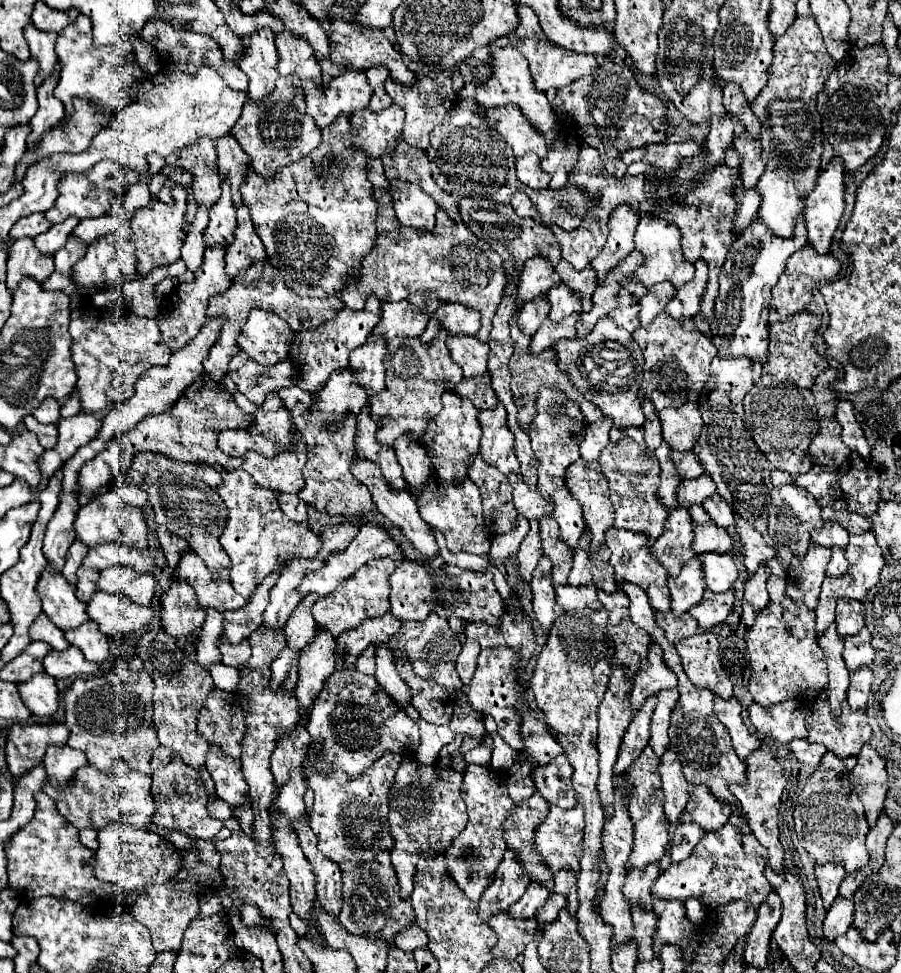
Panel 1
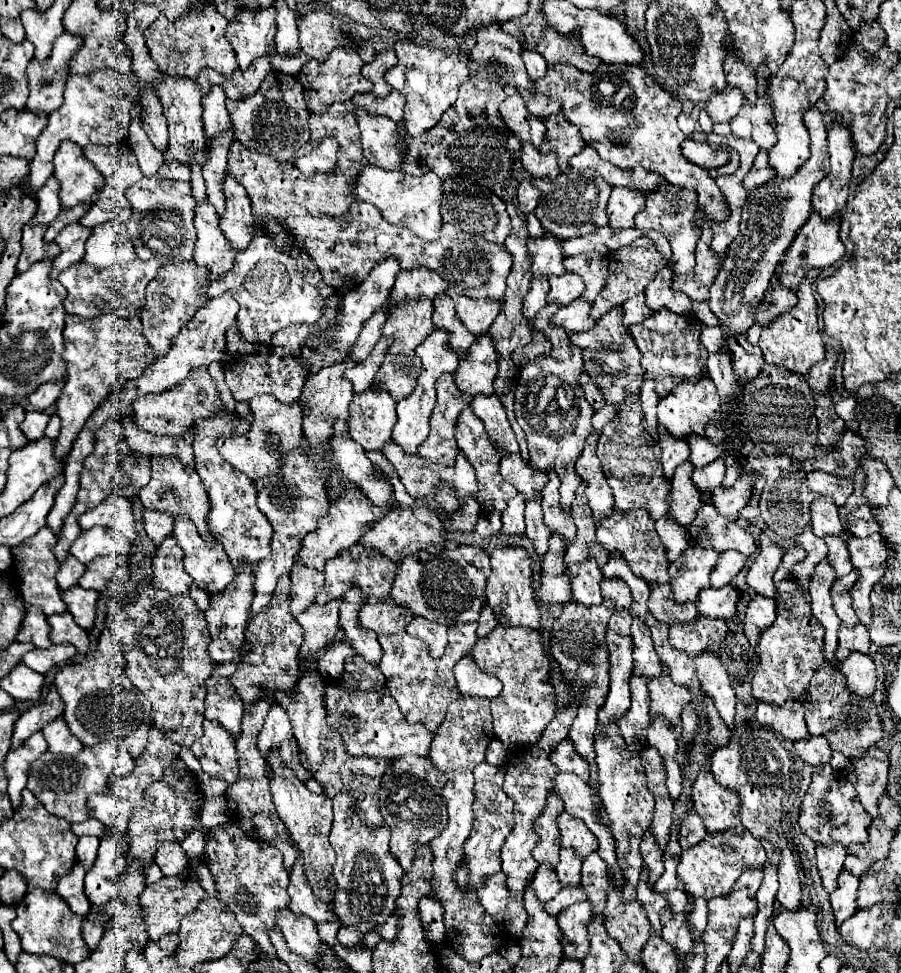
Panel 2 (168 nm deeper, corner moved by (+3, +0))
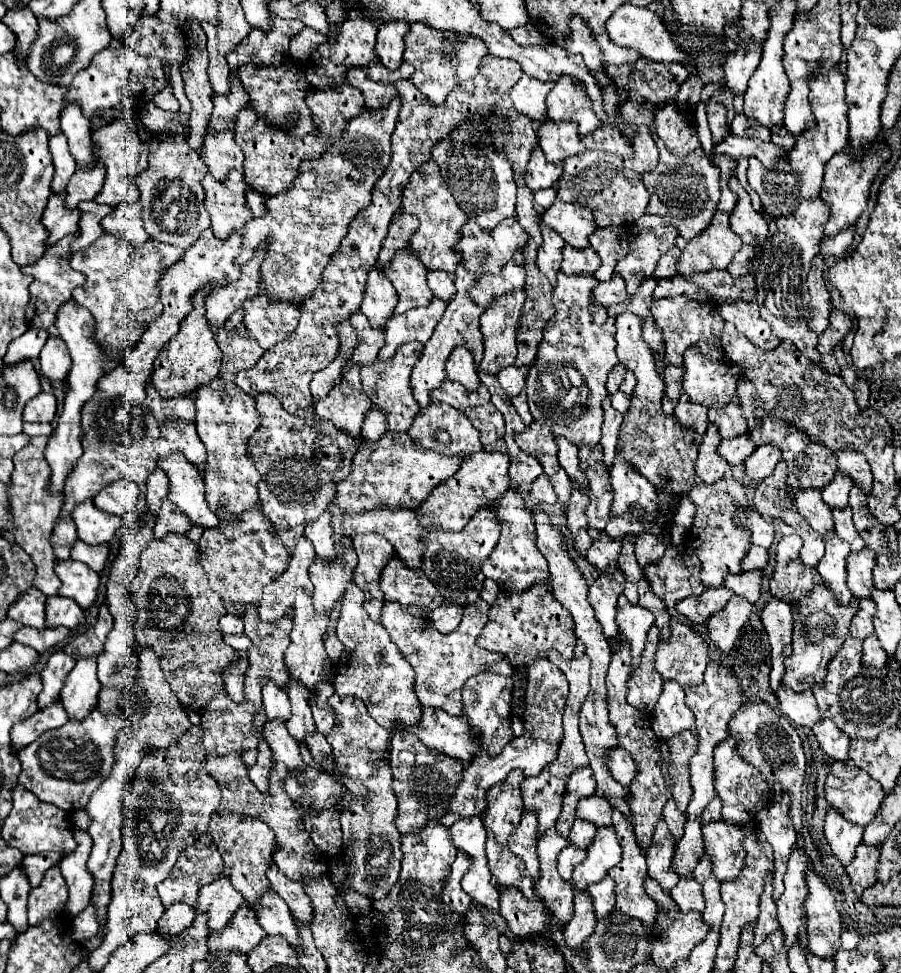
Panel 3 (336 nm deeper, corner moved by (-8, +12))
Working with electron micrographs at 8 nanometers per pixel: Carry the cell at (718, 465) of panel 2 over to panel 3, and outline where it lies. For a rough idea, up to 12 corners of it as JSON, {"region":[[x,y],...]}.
{"region":[[748,435],[722,441],[718,455],[728,465],[740,465],[756,445]]}

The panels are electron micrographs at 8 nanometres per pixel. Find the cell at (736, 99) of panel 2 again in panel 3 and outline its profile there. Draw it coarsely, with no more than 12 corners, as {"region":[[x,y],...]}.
{"region":[[754,43],[738,47],[724,63],[724,83],[744,95],[760,63]]}

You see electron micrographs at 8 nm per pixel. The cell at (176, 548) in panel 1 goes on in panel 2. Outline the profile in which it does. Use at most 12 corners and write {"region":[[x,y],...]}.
{"region":[[145,509],[147,535],[159,545],[173,535],[169,513]]}

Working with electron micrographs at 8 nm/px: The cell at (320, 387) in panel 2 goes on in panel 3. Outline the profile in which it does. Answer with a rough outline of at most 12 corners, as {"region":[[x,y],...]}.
{"region":[[356,311],[350,323],[356,331],[352,365],[376,361],[384,333],[374,331]]}

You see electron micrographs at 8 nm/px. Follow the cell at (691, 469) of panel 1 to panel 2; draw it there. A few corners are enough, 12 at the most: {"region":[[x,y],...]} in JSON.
{"region":[[703,435],[691,437],[695,467],[721,457],[725,443],[713,443]]}

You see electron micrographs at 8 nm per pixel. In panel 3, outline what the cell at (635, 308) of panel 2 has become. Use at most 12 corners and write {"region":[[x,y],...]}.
{"region":[[728,271],[656,279],[654,299],[688,295],[696,301],[752,301],[752,275]]}

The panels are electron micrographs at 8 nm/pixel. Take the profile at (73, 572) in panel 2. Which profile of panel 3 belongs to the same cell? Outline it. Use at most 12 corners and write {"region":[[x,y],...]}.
{"region":[[58,519],[52,533],[56,559],[70,559],[78,541],[72,519]]}

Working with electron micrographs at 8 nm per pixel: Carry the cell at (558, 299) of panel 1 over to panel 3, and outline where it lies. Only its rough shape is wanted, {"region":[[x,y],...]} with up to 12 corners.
{"region":[[564,247],[564,275],[594,275],[600,257],[590,249]]}

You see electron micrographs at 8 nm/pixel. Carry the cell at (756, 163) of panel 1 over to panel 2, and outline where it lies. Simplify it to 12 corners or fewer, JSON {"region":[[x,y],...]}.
{"region":[[757,69],[757,101],[743,103],[731,119],[735,137],[761,149],[777,143],[769,69]]}

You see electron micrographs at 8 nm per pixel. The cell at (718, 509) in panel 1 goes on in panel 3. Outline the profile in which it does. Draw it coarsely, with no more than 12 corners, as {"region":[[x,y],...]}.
{"region":[[760,445],[744,461],[752,487],[770,477],[782,459],[774,445]]}

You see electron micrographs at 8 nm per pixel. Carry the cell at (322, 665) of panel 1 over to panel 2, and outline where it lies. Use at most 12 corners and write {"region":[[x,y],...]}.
{"region":[[341,599],[299,615],[301,651],[315,655],[335,641]]}

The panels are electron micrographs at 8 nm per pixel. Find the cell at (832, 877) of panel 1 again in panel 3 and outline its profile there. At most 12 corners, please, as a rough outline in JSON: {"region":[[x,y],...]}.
{"region":[[828,809],[824,835],[842,865],[854,859],[862,827]]}

